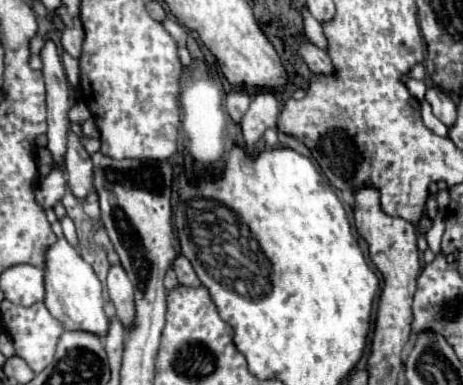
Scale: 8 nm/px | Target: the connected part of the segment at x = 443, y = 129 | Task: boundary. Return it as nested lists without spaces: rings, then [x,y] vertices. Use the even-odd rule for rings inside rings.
[[[427,100],[421,102],[421,114],[423,114],[423,124],[425,124],[429,130],[433,130],[433,132],[439,134],[439,136],[447,136],[447,126],[431,112],[431,106],[429,106]]]

